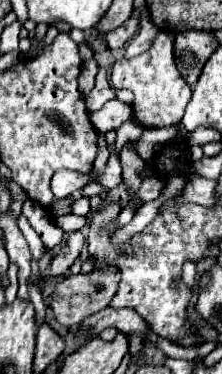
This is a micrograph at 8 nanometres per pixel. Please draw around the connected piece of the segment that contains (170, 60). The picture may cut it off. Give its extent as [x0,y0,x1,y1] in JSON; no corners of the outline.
[110,31,192,129]

